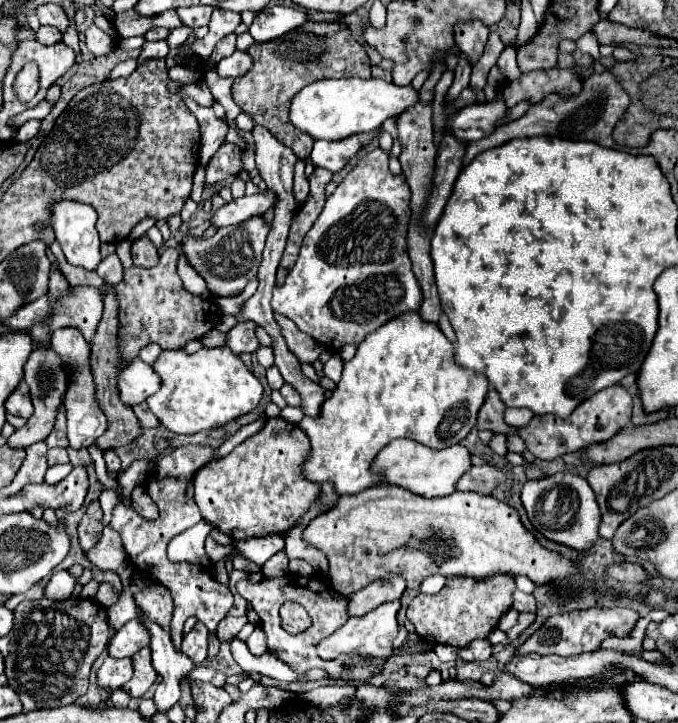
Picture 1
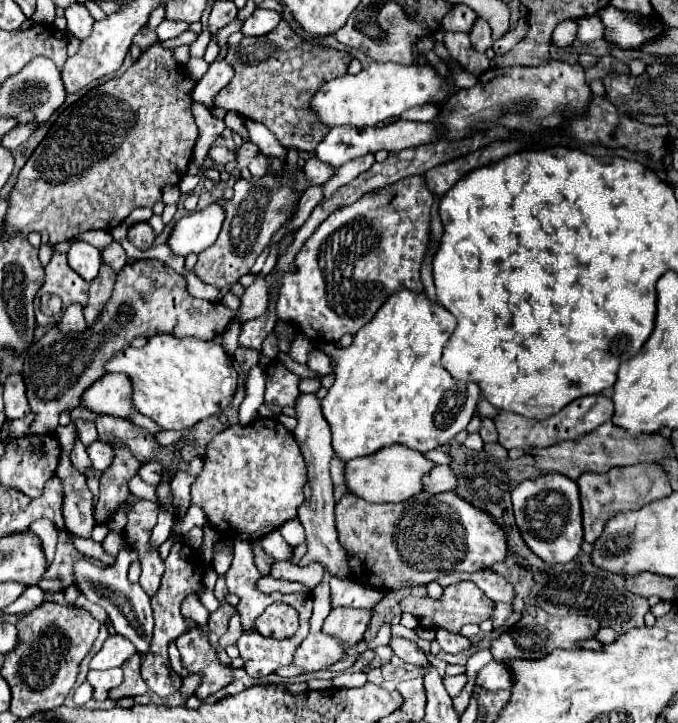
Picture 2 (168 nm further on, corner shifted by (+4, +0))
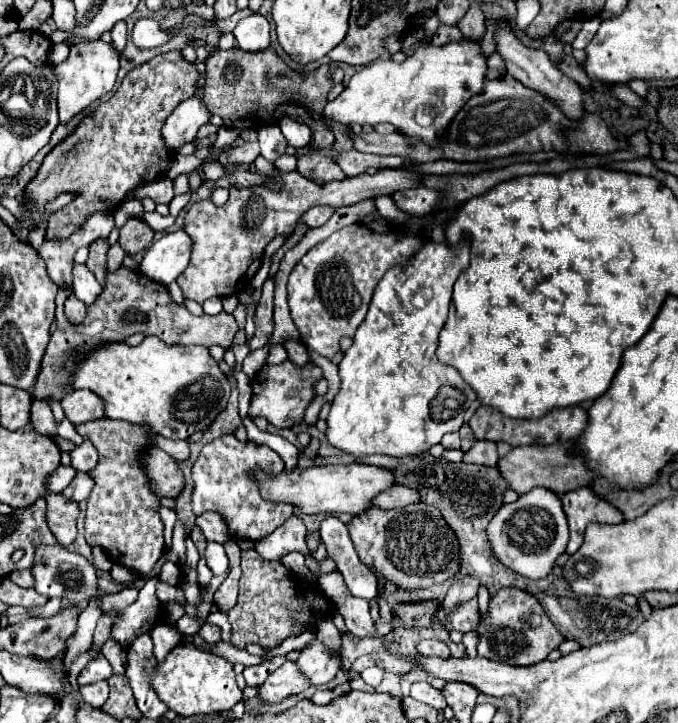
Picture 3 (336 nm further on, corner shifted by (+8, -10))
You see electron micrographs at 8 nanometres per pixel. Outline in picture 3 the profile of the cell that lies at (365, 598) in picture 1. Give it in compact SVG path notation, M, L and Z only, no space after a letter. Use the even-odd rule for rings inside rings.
M315 639L315 643L301 651L297 665L309 675L313 685L325 685L341 669L341 651L329 649L323 641Z

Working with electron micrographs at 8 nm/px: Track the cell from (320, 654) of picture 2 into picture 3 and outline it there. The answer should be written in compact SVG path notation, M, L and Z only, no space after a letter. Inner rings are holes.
M285 661L277 671L269 675L269 679L261 685L259 697L267 703L277 703L289 695L297 695L311 685L309 677L305 677L295 661Z

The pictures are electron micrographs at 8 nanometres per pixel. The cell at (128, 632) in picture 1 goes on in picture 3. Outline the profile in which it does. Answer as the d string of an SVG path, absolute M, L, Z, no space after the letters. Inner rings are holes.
M103 653L95 655L87 667L79 673L79 685L89 685L89 683L97 683L101 679L109 679L113 675L113 669L111 669L111 663L105 659Z

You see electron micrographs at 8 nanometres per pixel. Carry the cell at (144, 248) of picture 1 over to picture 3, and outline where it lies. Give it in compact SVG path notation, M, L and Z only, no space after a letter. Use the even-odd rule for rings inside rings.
M129 219L125 223L125 227L121 229L121 237L119 237L119 245L129 253L135 255L143 249L147 249L153 241L153 231L145 221L137 221L137 219Z

